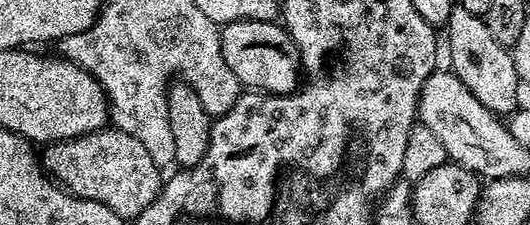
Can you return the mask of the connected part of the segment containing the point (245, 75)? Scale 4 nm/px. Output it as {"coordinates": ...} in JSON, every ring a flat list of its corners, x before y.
{"coordinates":[[230,21,219,31,221,55,244,90,282,95,294,93,301,85,299,48,282,24,275,21]]}

